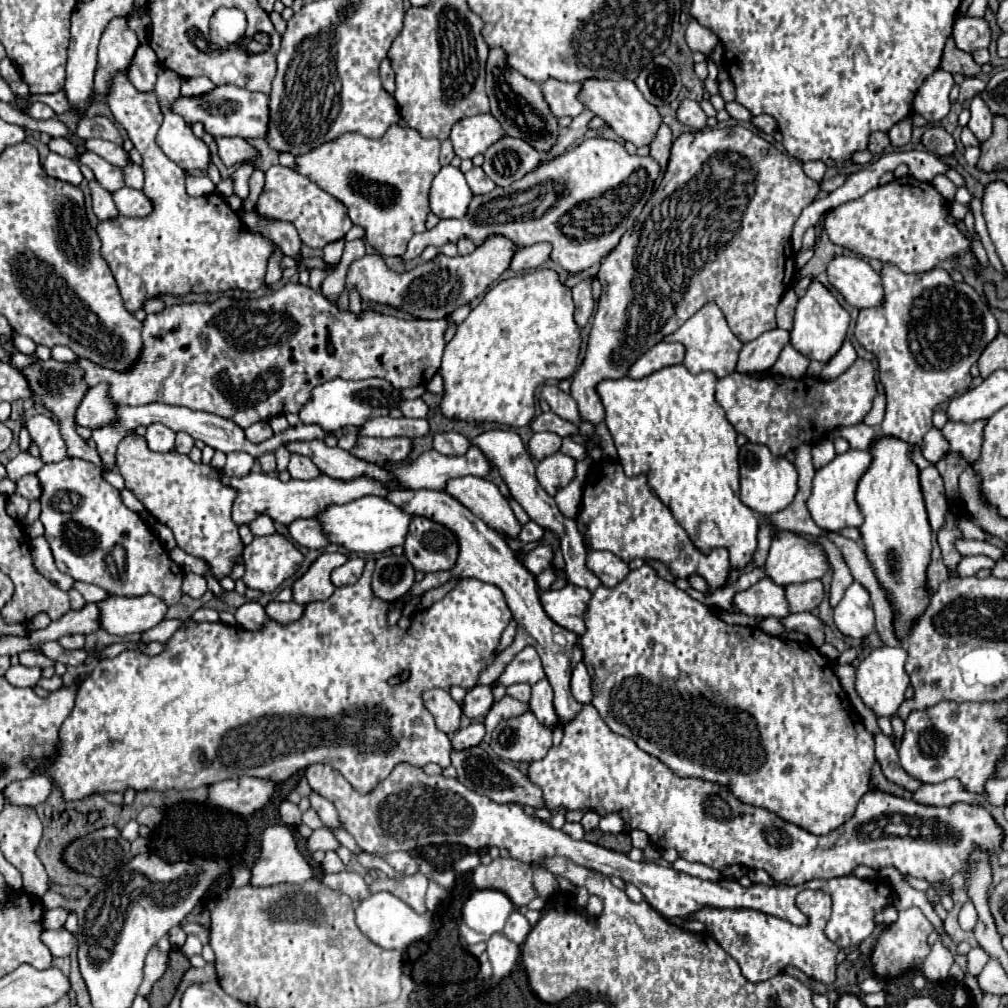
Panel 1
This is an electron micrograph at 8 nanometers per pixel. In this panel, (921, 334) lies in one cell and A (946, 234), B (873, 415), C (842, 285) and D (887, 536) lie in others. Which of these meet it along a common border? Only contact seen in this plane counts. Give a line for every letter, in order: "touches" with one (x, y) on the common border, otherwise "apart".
A: touches (905, 271)
B: touches (884, 411)
C: touches (882, 294)
D: touches (898, 439)

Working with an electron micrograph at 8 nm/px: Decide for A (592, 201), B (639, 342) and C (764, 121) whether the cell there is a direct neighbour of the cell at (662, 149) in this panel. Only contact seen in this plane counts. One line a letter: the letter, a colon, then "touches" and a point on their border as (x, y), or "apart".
A: touches (655, 161)
B: touches (670, 154)
C: apart

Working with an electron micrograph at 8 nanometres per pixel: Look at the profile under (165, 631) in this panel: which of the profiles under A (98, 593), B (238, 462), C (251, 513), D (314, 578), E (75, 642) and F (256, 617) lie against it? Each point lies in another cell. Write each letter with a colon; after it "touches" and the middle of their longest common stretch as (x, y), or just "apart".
A: apart
B: apart
C: apart
D: apart
E: apart
F: apart

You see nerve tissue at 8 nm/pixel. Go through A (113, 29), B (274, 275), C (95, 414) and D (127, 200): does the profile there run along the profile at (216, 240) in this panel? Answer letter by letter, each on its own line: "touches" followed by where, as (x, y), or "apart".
A: touches (111, 79)
B: touches (267, 265)
C: apart
D: touches (140, 216)

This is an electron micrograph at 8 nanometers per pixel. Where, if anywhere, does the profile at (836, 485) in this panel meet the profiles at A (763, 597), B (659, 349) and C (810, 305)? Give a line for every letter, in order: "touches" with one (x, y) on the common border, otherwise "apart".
A: apart
B: apart
C: apart

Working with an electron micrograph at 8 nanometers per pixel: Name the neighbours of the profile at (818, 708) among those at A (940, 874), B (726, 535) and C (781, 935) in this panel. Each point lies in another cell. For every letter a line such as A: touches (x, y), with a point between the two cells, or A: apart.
A: touches (710, 781)
B: apart
C: apart

